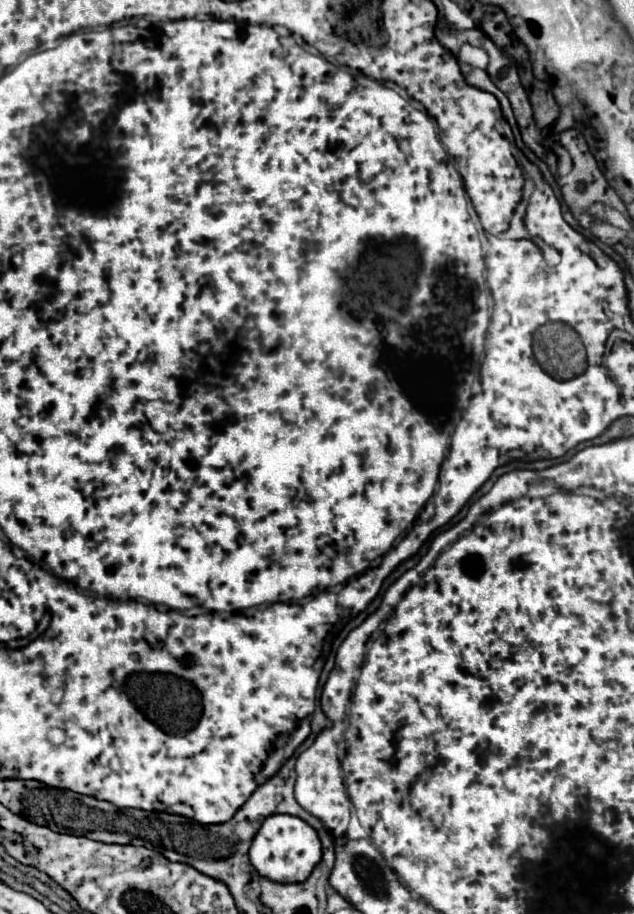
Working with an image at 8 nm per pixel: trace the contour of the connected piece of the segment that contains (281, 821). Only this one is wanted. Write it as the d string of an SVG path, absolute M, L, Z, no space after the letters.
M287 814L267 817L249 850L249 859L259 875L275 883L303 883L319 865L323 855L317 831L303 819Z

